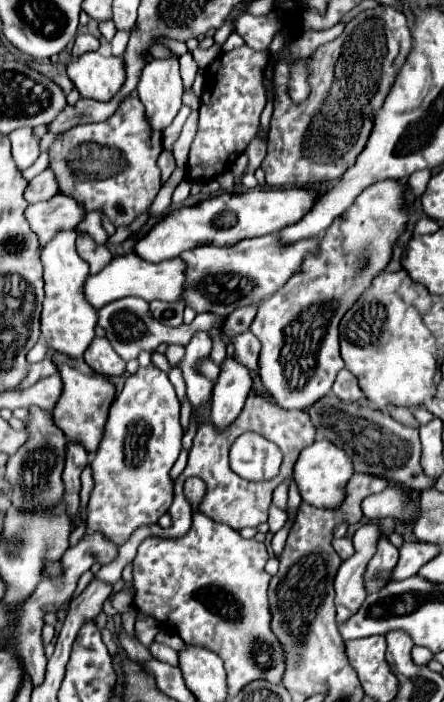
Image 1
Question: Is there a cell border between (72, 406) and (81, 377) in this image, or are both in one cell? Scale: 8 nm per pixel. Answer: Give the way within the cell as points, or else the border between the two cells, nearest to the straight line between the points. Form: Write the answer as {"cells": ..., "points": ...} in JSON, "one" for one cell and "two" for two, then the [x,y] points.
{"cells":"one","points":[[72,405],[79,391]]}

